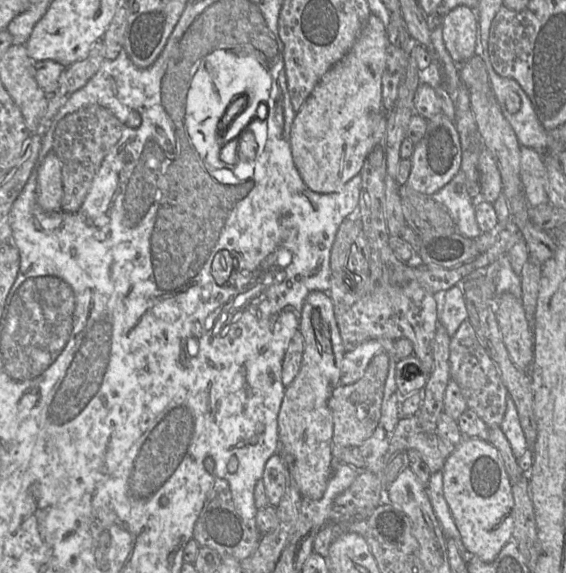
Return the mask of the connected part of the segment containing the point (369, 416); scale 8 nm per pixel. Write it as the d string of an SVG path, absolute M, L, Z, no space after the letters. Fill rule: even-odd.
M381 349L371 359L364 375L357 382L350 385L339 384L332 392L328 406L333 417L333 468L341 462L340 456L343 448L360 447L375 431L381 416L384 391L385 388L388 388L389 376L395 366L395 356L396 353L387 353L386 350ZM388 359L390 360L389 365Z

